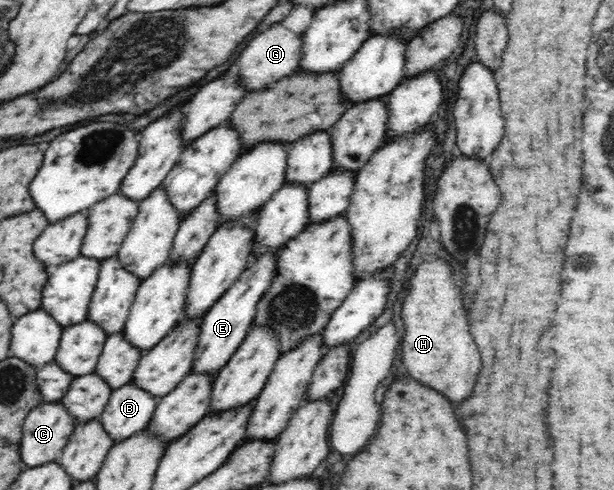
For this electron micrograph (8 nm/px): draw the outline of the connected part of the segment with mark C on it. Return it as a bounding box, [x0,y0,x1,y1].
[18,401,76,468]

